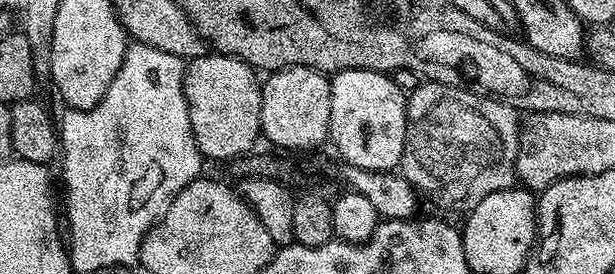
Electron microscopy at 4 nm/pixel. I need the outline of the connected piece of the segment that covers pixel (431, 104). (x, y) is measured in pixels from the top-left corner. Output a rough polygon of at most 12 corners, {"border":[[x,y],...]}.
{"border":[[409,90],[400,173],[465,214],[515,188],[519,110]]}

